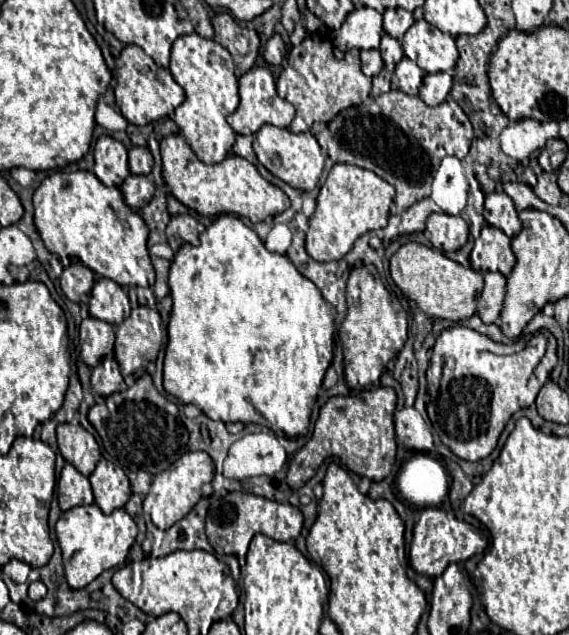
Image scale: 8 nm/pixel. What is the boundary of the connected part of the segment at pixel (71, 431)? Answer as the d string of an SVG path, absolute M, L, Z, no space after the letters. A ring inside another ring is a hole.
M60 423L56 427L56 435L62 457L82 475L90 475L100 461L100 447L94 435L88 433L80 423Z

